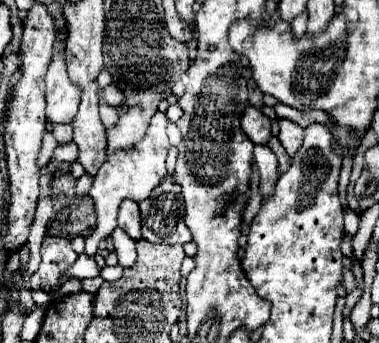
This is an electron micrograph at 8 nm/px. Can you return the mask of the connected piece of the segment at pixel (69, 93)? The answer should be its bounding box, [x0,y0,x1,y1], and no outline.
[46,38,80,122]

